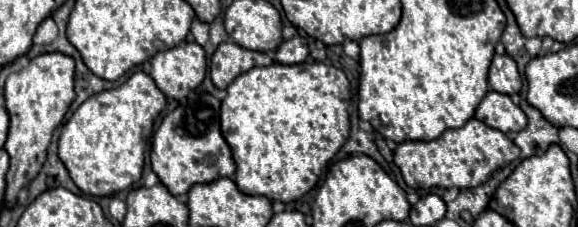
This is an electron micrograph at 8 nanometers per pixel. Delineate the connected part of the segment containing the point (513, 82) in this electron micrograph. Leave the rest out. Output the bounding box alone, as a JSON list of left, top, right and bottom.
[489,54,521,94]

